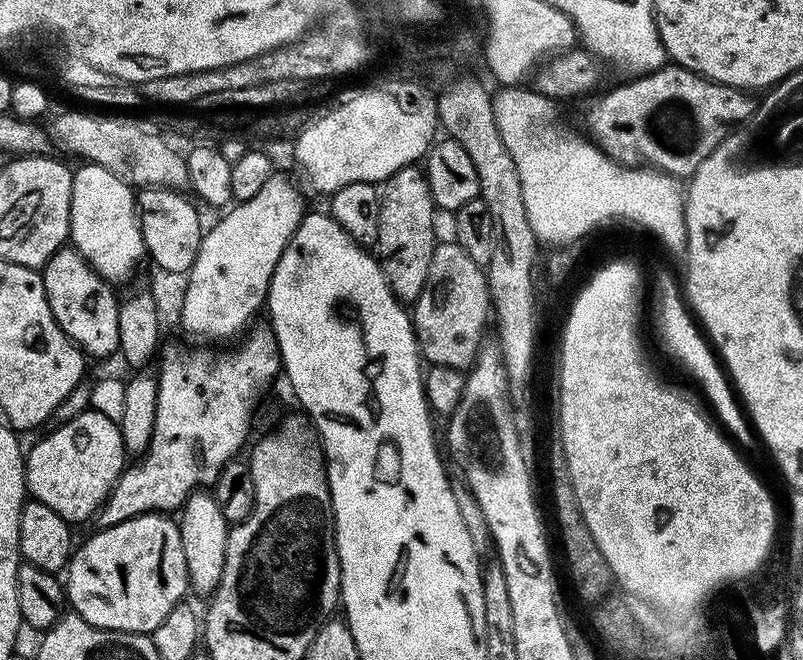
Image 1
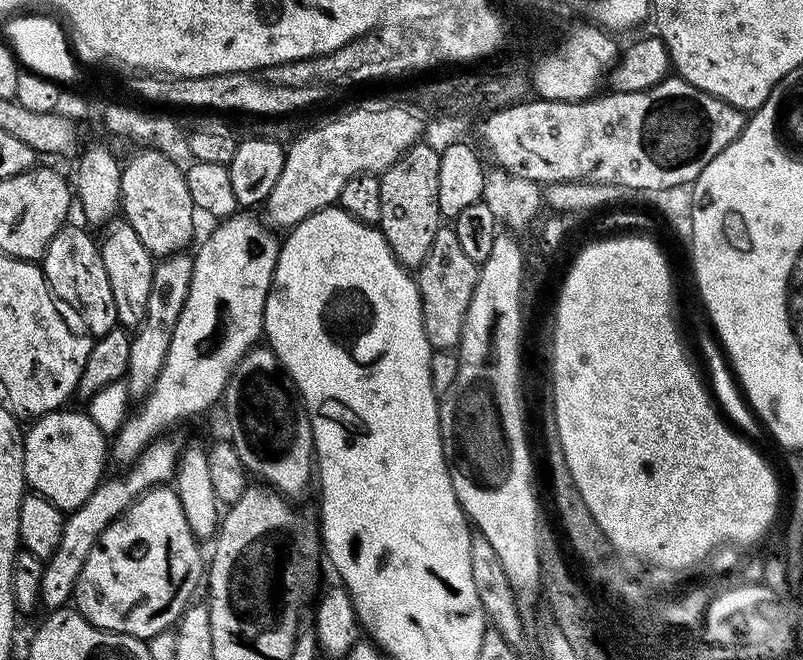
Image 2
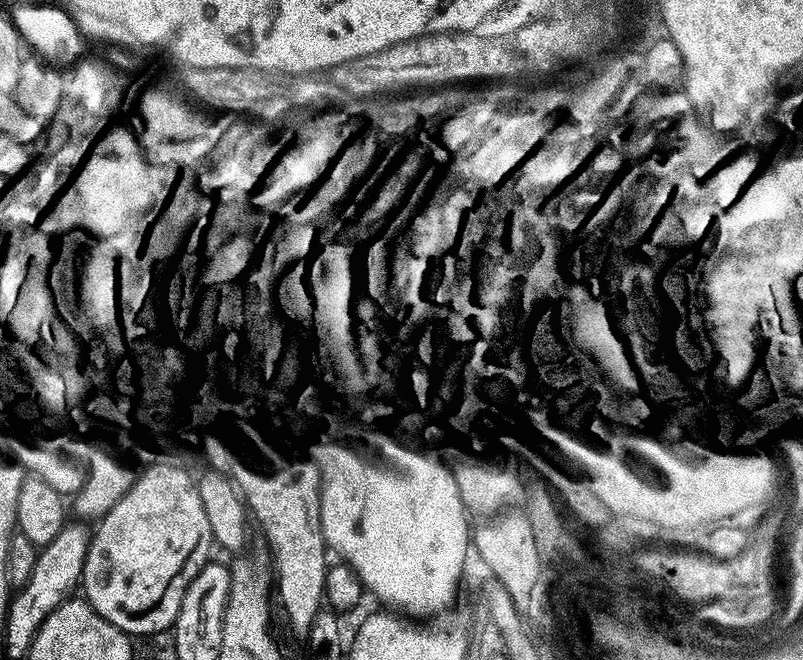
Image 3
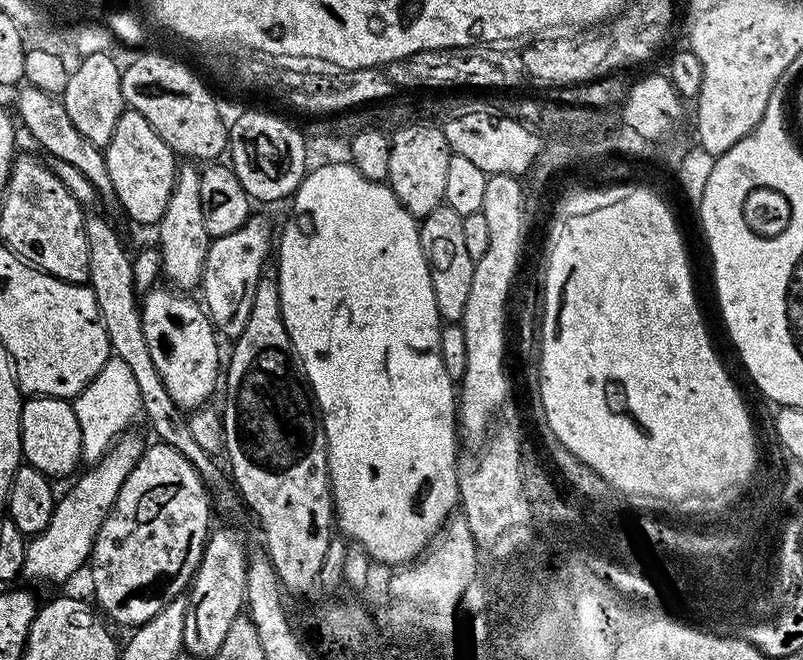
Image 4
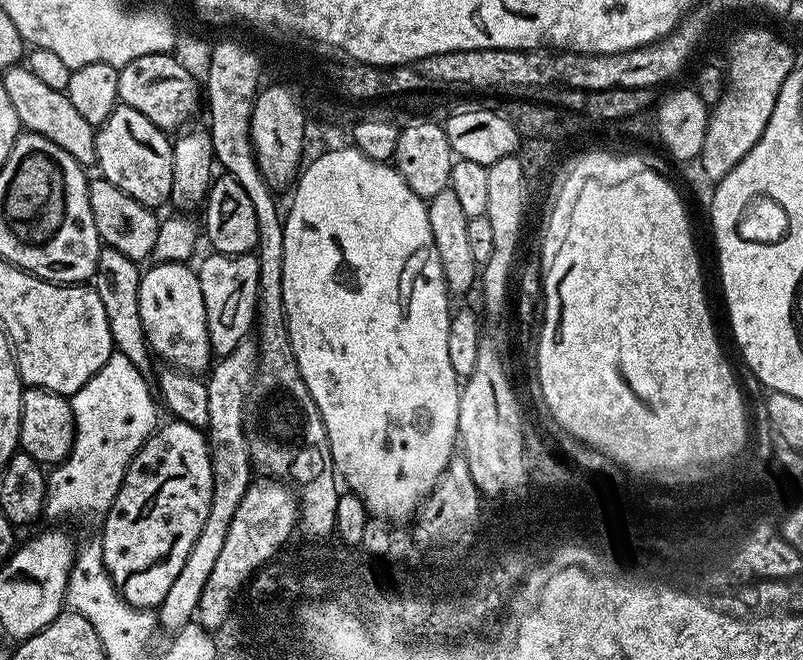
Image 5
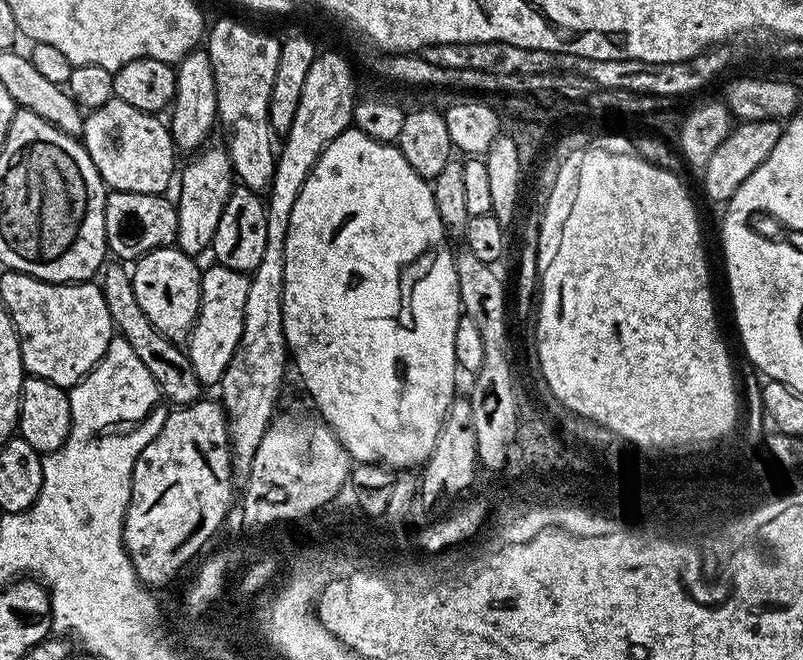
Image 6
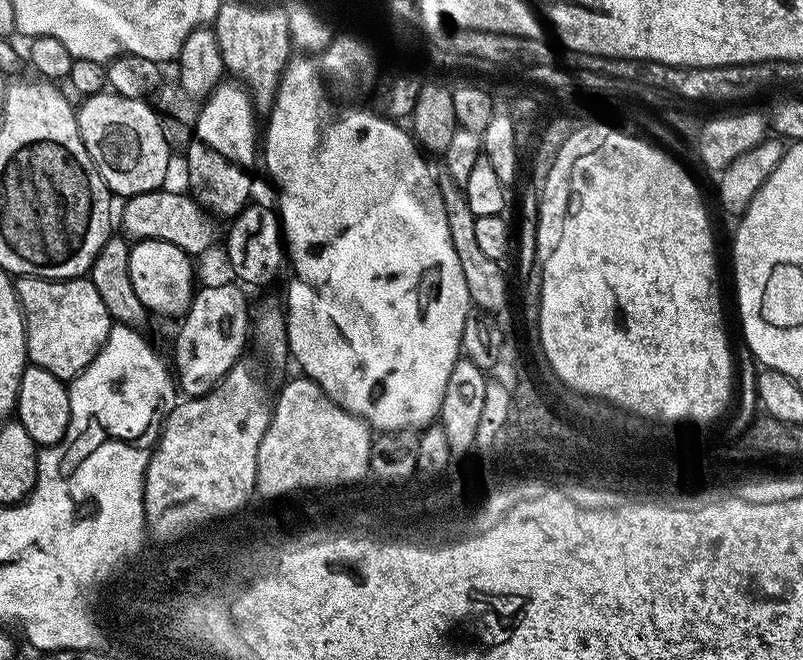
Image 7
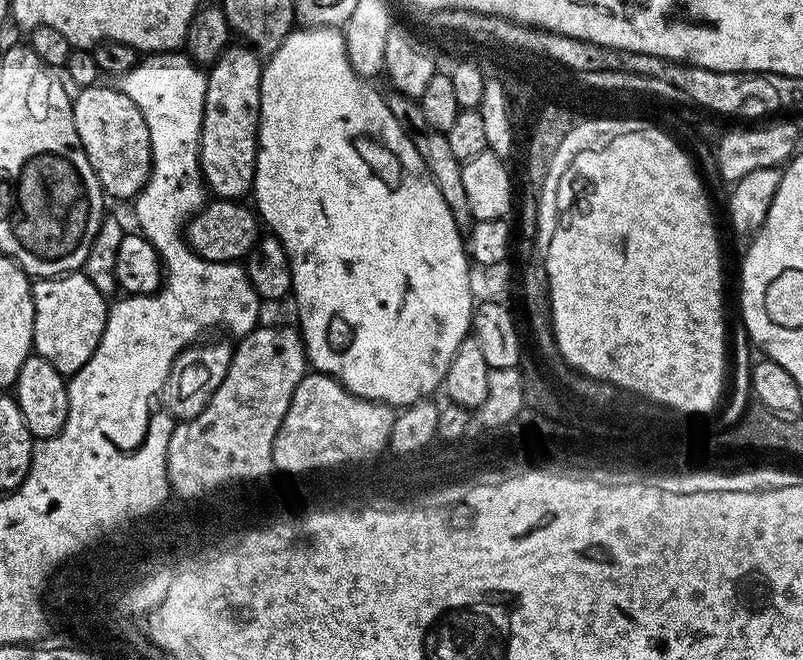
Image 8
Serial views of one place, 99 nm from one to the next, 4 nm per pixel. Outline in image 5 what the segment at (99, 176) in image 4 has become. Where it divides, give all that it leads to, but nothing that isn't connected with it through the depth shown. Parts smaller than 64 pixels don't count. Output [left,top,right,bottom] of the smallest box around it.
[2,66,96,165]

